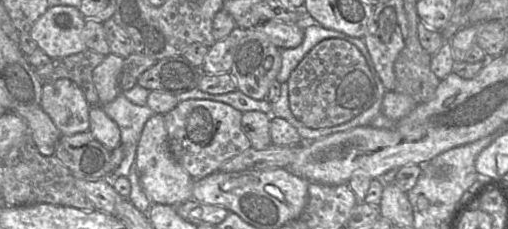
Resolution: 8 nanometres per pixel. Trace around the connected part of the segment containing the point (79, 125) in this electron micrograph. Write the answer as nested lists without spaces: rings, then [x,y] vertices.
[[[69,79],[43,85],[40,107],[62,136],[89,130],[91,106],[78,85]]]

